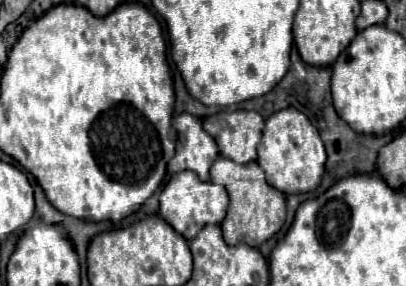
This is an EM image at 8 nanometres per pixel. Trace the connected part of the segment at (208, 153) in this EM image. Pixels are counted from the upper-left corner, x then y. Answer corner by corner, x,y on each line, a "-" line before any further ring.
189,113
173,117
173,127
177,131
177,151
167,165
169,173
175,171
195,171
201,181
209,181
211,163
219,157
215,139
203,129
201,119

